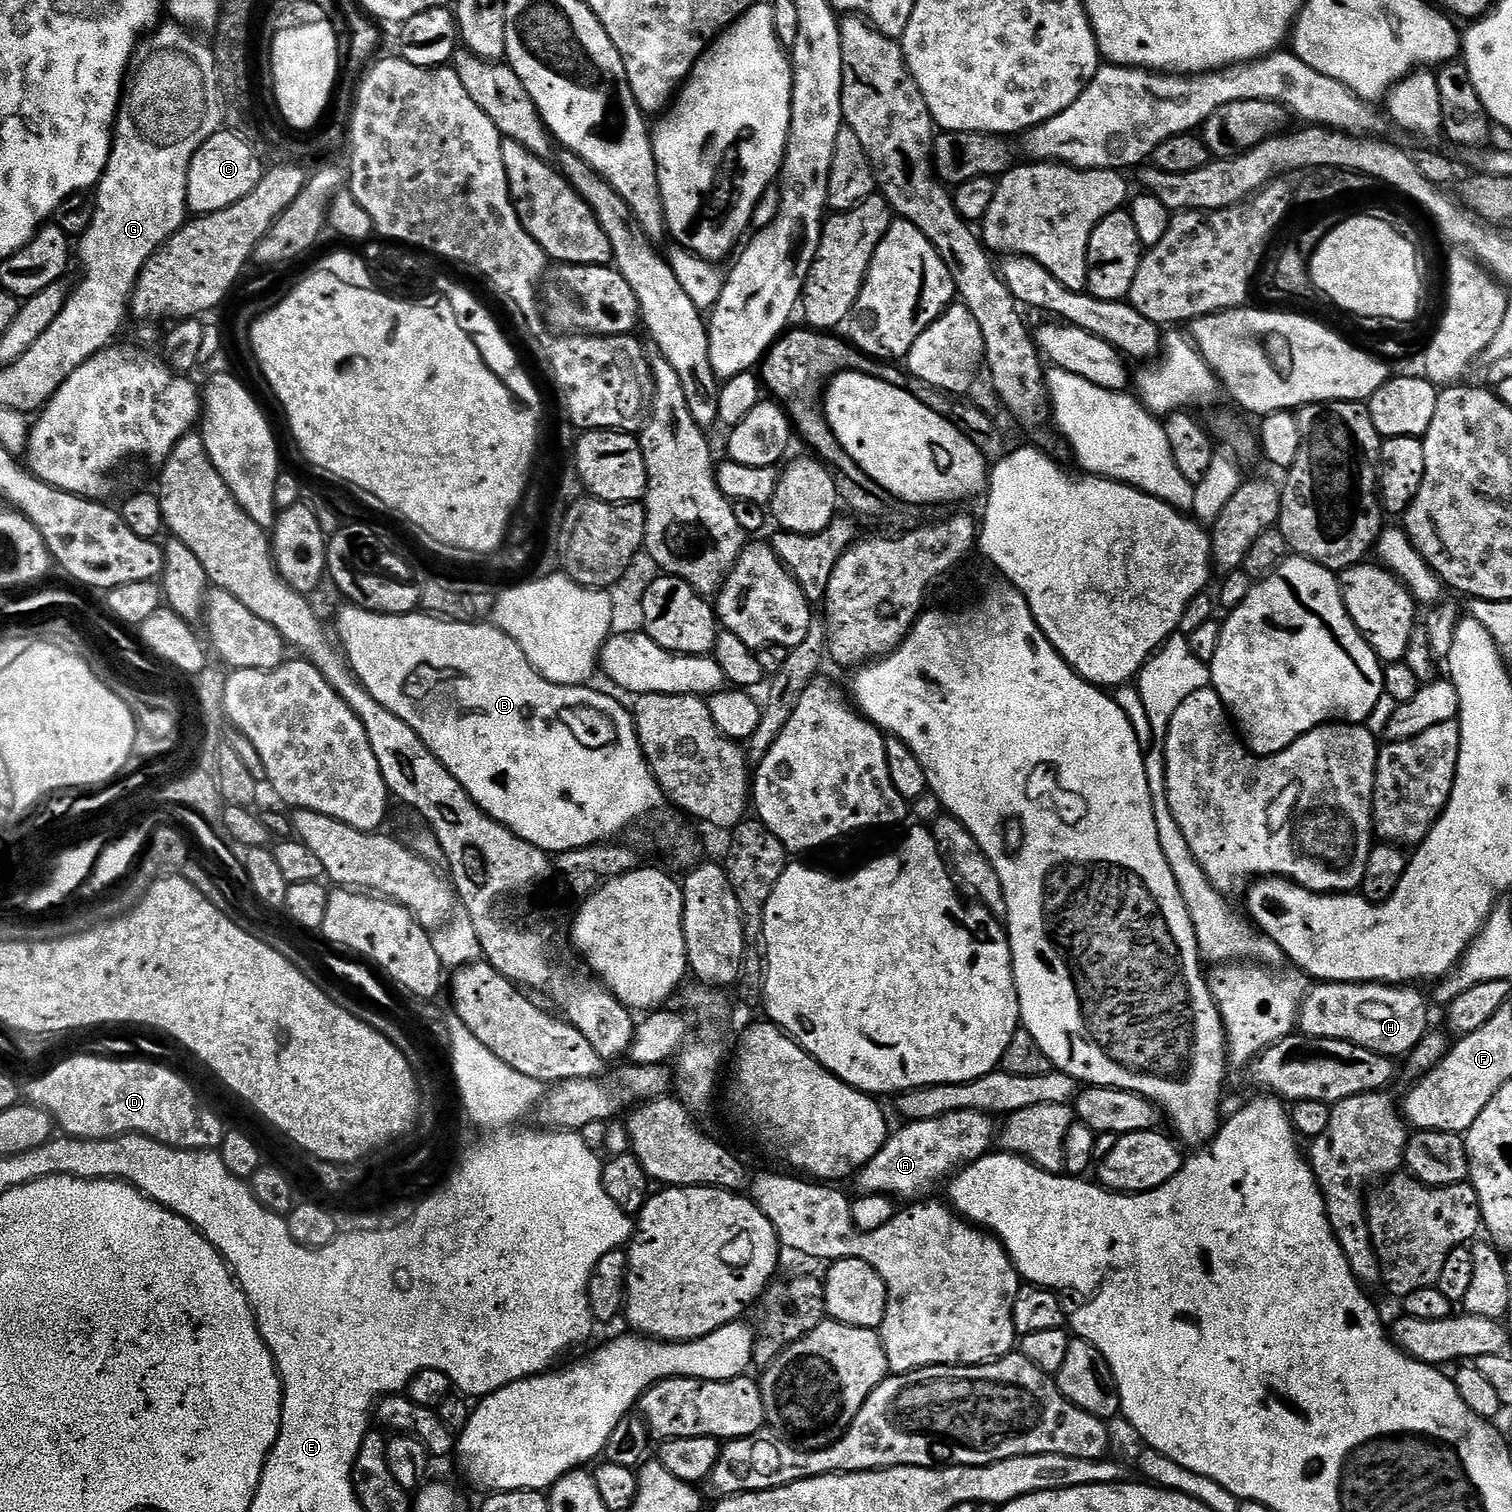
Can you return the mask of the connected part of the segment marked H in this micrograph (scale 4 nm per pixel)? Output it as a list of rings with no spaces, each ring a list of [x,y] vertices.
[[[1320,982],[1300,1005],[1298,1028],[1305,1036],[1345,1040],[1383,1056],[1404,1058],[1429,1031],[1428,1004],[1416,986],[1394,984],[1330,984]]]

